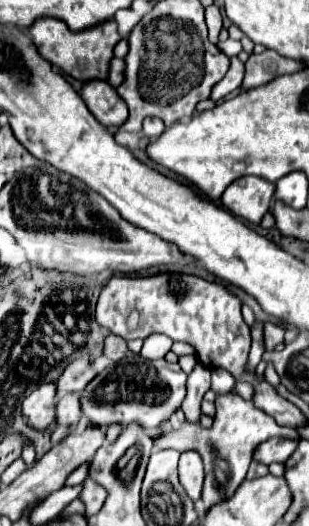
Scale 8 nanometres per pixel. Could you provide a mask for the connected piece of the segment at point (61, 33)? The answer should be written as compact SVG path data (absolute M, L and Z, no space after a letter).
M41 18L41 20L35 20L31 24L29 34L31 34L35 46L39 48L39 54L45 60L49 60L51 64L55 64L63 72L75 76L81 82L87 82L91 78L99 78L99 80L107 78L109 60L113 58L113 48L123 38L117 32L117 26L115 26L113 20L105 20L105 22L99 22L99 24L91 26L91 28L73 32L73 30L69 30L69 26L63 20Z

